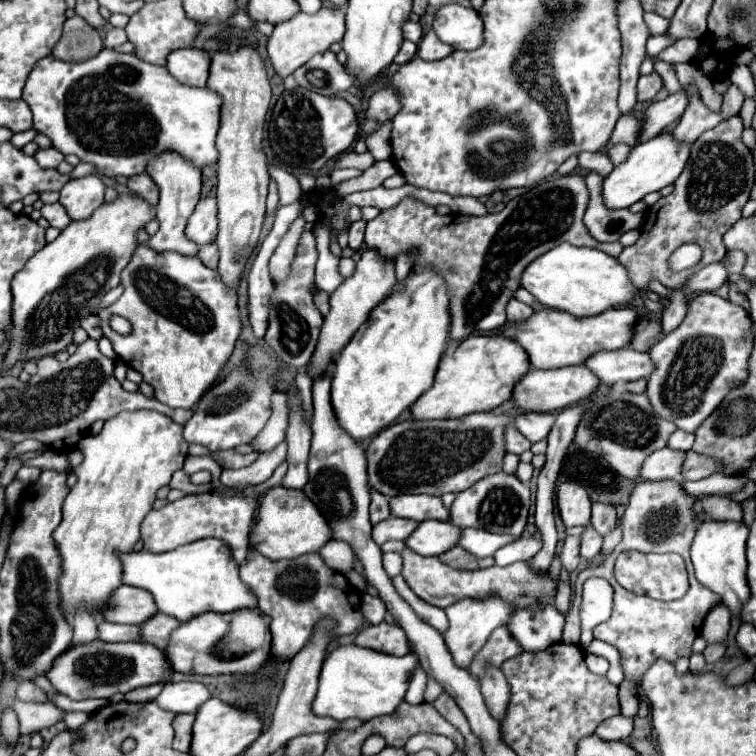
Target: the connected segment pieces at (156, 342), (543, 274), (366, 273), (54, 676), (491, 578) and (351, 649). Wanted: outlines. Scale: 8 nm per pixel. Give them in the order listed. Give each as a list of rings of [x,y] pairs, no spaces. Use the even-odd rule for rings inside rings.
[[[138,246],[130,262],[122,270],[122,286],[124,294],[112,306],[104,308],[98,314],[102,320],[104,336],[110,338],[118,358],[122,358],[122,362],[126,362],[130,368],[138,370],[144,382],[154,388],[154,396],[162,404],[168,404],[170,408],[194,408],[202,394],[212,388],[214,382],[220,378],[222,368],[234,352],[238,334],[242,330],[236,294],[226,290],[218,272],[206,268],[198,256],[154,252],[146,246]],[[112,314],[120,314],[132,324],[130,334],[118,334],[110,328],[108,320]]]
[[[568,242],[558,244],[544,256],[538,256],[522,274],[522,286],[546,308],[568,312],[576,318],[596,316],[608,308],[616,308],[634,298],[636,290],[628,278],[624,266],[596,248],[572,246]]]
[[[374,250],[362,252],[362,258],[356,266],[354,276],[346,278],[344,284],[330,296],[330,314],[324,318],[314,356],[308,364],[308,376],[312,380],[316,380],[316,378],[324,376],[324,372],[328,372],[328,366],[342,352],[344,344],[348,344],[348,340],[354,336],[354,332],[368,320],[372,308],[376,308],[376,304],[380,304],[380,300],[384,300],[384,296],[388,296],[392,292],[394,284],[396,284],[394,262],[382,260]]]
[[[96,640],[90,644],[68,648],[64,656],[56,658],[46,678],[60,694],[70,696],[72,700],[84,700],[84,698],[110,698],[118,692],[126,694],[140,686],[164,684],[172,672],[174,670],[172,664],[168,664],[166,652],[152,644],[144,642],[110,644]]]
[[[406,548],[402,552],[404,558],[404,568],[402,576],[406,584],[414,590],[416,596],[426,600],[432,606],[438,608],[448,608],[450,604],[460,602],[462,598],[484,598],[488,594],[500,594],[504,600],[512,602],[516,608],[528,608],[534,602],[536,604],[554,604],[554,582],[552,578],[540,576],[538,570],[532,570],[526,562],[516,562],[512,566],[492,566],[484,570],[474,570],[474,572],[464,572],[464,570],[454,570],[442,564],[438,558],[432,556],[420,556]]]
[[[356,644],[338,646],[322,664],[318,694],[312,704],[314,714],[330,716],[338,722],[348,718],[368,722],[376,716],[394,714],[400,702],[404,702],[410,678],[418,666],[418,656],[414,652],[398,658],[370,648],[360,648]]]

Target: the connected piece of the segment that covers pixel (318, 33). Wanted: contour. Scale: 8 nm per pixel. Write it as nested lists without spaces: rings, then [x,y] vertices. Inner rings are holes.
[[[322,8],[316,14],[298,12],[294,18],[276,24],[272,36],[268,38],[268,58],[276,74],[286,78],[296,68],[306,64],[314,54],[326,52],[334,42],[342,42],[342,36],[344,36],[344,10],[342,8],[336,8],[336,10]]]

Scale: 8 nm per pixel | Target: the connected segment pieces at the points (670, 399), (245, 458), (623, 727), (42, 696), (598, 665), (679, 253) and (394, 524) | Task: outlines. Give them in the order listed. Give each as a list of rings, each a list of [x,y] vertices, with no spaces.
[[[712,292],[698,294],[690,306],[682,324],[670,334],[662,336],[650,350],[650,358],[656,364],[654,374],[648,380],[646,396],[656,412],[664,420],[672,420],[680,430],[694,432],[704,418],[718,408],[724,396],[746,378],[748,356],[752,342],[744,338],[752,320],[748,312],[720,298]]]
[[[224,450],[224,452],[214,452],[212,458],[222,464],[224,468],[244,468],[244,466],[250,466],[258,454],[256,452],[250,452],[250,454],[236,454],[234,450]]]
[[[622,714],[600,722],[598,728],[594,730],[594,734],[600,736],[600,740],[624,740],[630,736],[630,732],[632,732],[632,718],[626,718]]]
[[[21,682],[18,685],[16,696],[24,702],[46,703],[48,702],[45,692],[32,682]]]
[[[586,656],[586,666],[594,672],[594,674],[606,674],[608,672],[608,660],[600,658],[600,656]]]
[[[686,243],[671,254],[670,266],[672,266],[672,270],[692,268],[700,258],[702,258],[700,246],[694,243]]]
[[[392,516],[392,518],[376,524],[372,530],[372,536],[374,536],[376,544],[384,544],[388,540],[406,540],[416,530],[416,526],[418,526],[416,520]]]

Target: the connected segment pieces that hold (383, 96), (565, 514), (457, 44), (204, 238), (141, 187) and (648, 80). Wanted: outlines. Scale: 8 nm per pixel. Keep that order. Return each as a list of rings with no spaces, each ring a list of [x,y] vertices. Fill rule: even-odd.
[[[382,88],[372,94],[372,98],[368,102],[366,118],[374,118],[374,120],[378,120],[378,124],[382,124],[382,122],[390,120],[392,116],[396,116],[398,110],[400,110],[400,100],[396,94],[396,88]]]
[[[560,482],[556,488],[556,504],[566,528],[590,522],[590,496],[576,482]]]
[[[458,4],[444,6],[436,12],[434,32],[454,50],[476,50],[482,44],[482,20],[476,10]]]
[[[202,198],[188,220],[186,232],[188,240],[194,240],[198,246],[212,244],[218,234],[218,206],[216,198]]]
[[[146,172],[144,174],[138,174],[138,176],[132,176],[128,180],[128,188],[136,196],[140,196],[142,200],[146,200],[148,204],[152,204],[152,206],[158,204],[158,188],[156,188],[156,184],[152,182],[152,178]]]
[[[652,72],[648,76],[640,76],[640,80],[638,80],[638,100],[640,102],[650,102],[658,94],[660,88],[662,88],[660,74]]]

